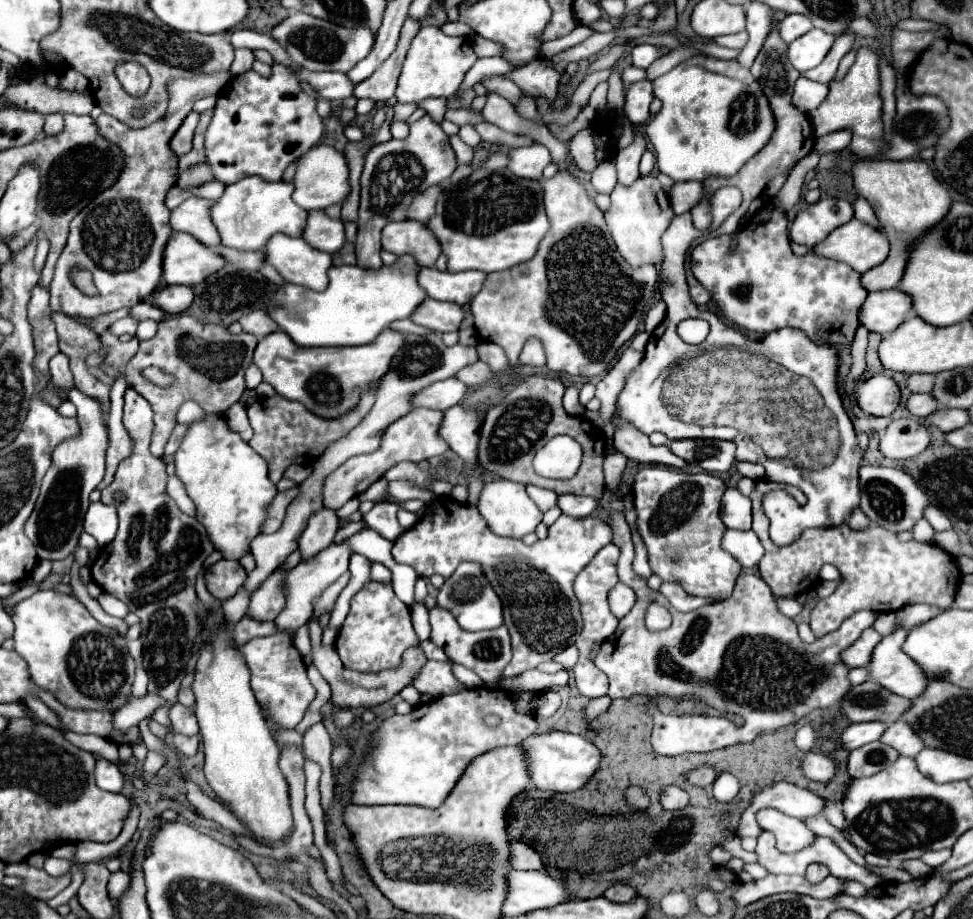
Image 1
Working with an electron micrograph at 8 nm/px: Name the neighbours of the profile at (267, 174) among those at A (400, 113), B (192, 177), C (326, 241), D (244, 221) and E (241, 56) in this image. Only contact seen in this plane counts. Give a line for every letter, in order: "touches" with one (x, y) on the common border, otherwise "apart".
A: apart
B: touches (210, 169)
C: apart
D: touches (254, 175)
E: touches (242, 72)

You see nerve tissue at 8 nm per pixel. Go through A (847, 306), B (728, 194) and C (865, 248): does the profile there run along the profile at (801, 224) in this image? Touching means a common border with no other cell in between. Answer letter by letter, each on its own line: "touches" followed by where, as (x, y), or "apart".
A: touches (788, 232)
B: apart
C: touches (831, 231)

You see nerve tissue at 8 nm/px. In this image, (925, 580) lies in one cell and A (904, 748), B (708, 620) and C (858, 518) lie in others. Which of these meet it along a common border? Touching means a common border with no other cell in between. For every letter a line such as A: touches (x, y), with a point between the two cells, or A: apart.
A: apart
B: touches (845, 619)
C: touches (858, 530)

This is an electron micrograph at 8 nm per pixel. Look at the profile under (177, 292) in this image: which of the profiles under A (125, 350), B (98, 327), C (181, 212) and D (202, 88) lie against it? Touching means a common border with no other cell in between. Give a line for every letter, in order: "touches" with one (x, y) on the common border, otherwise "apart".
A: apart
B: apart
C: apart
D: touches (153, 291)

